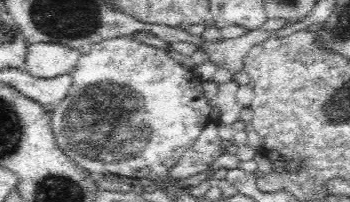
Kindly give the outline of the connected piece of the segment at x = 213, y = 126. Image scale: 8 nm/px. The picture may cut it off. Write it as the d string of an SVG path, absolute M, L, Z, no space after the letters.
M209 120L203 127L199 139L183 153L180 160L169 170L168 175L172 179L187 179L197 173L203 173L209 169L213 161L226 150L221 147L220 125L217 120Z

